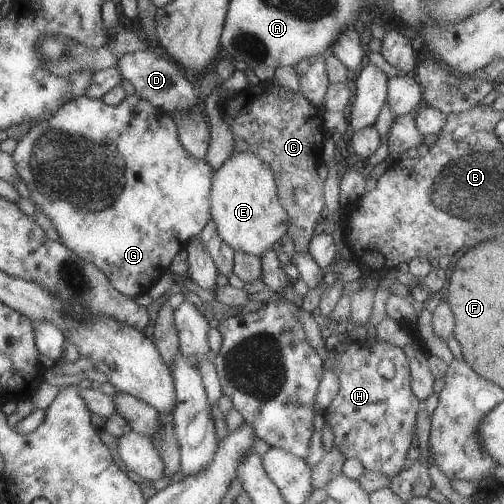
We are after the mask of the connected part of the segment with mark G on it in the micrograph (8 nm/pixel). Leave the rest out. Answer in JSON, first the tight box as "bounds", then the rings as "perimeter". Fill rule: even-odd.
{"bounds":[12,95,212,298],"perimeter":[[[85,95],[73,97],[65,101],[49,118],[41,120],[33,125],[33,128],[18,140],[17,148],[12,154],[20,178],[29,187],[32,203],[39,207],[57,227],[65,246],[73,249],[75,254],[85,259],[85,262],[93,263],[102,271],[121,294],[129,298],[147,293],[151,286],[165,272],[179,251],[183,250],[188,240],[205,226],[210,219],[210,180],[212,177],[212,166],[205,158],[198,159],[181,146],[179,142],[176,124],[171,114],[155,109],[145,99],[137,95],[127,95],[118,105],[105,104],[101,99],[90,99]]]}

